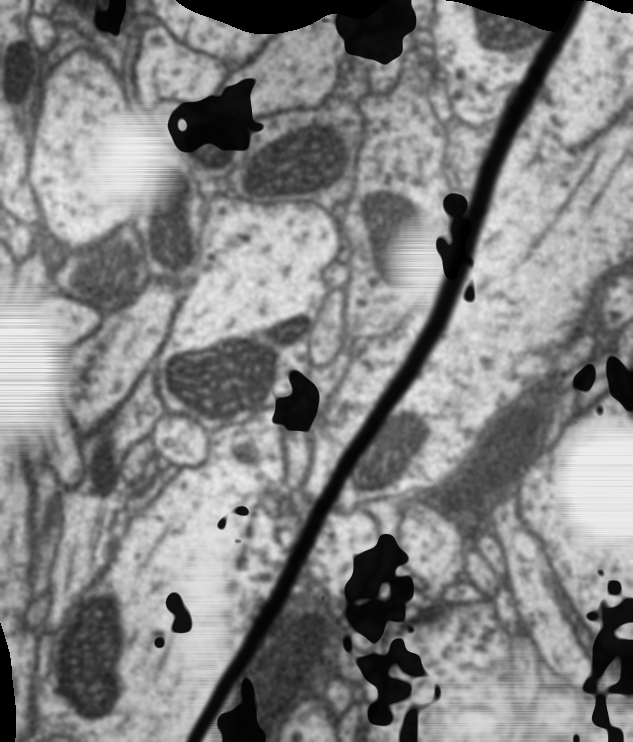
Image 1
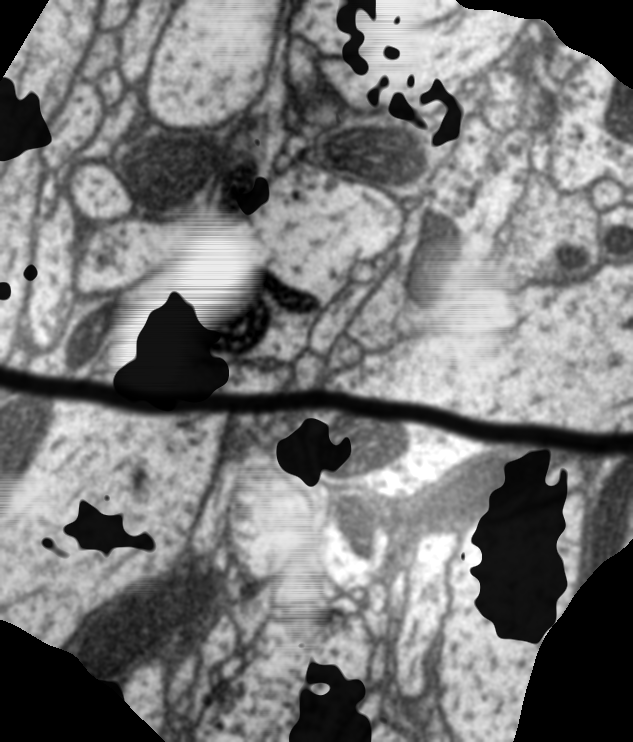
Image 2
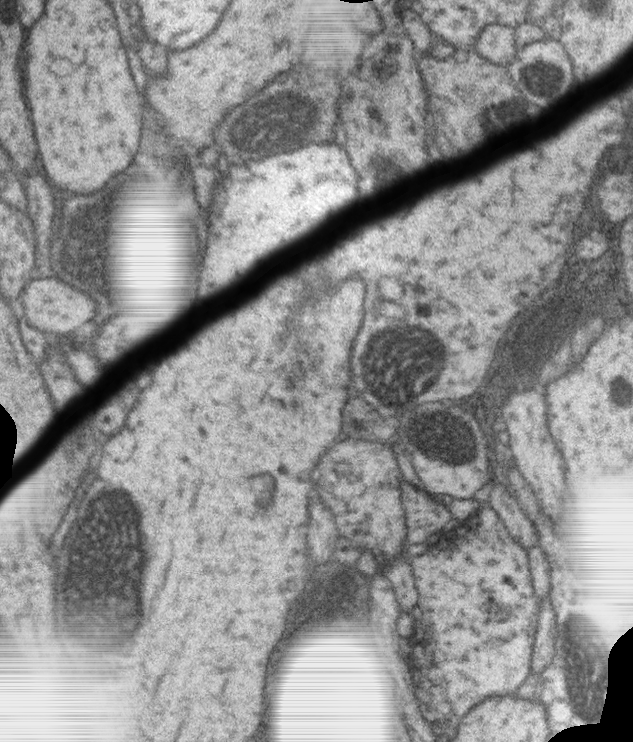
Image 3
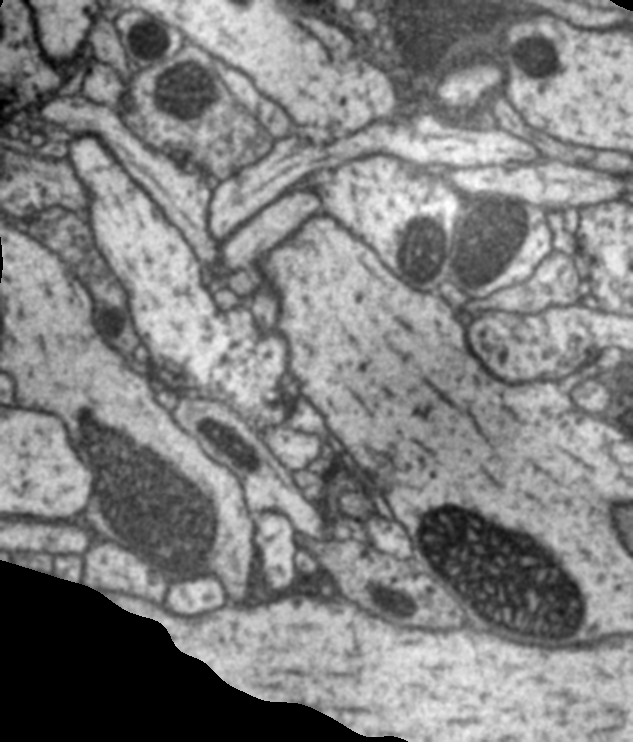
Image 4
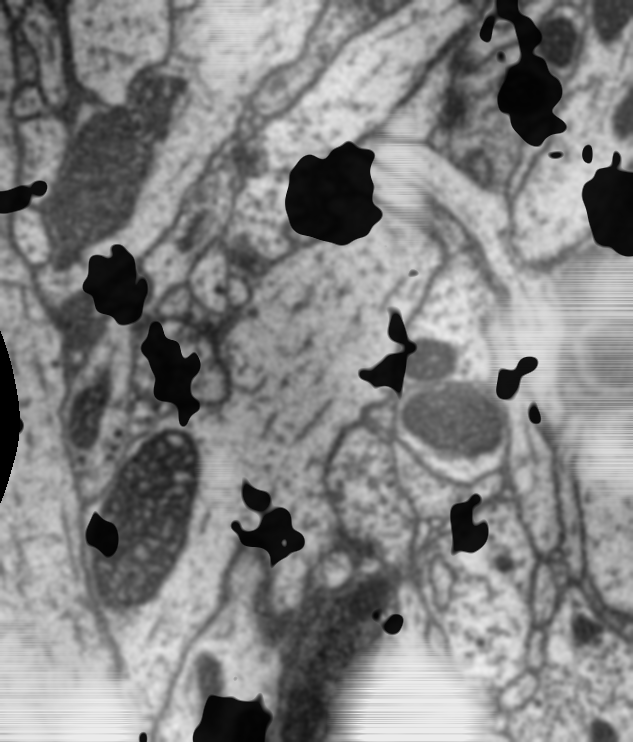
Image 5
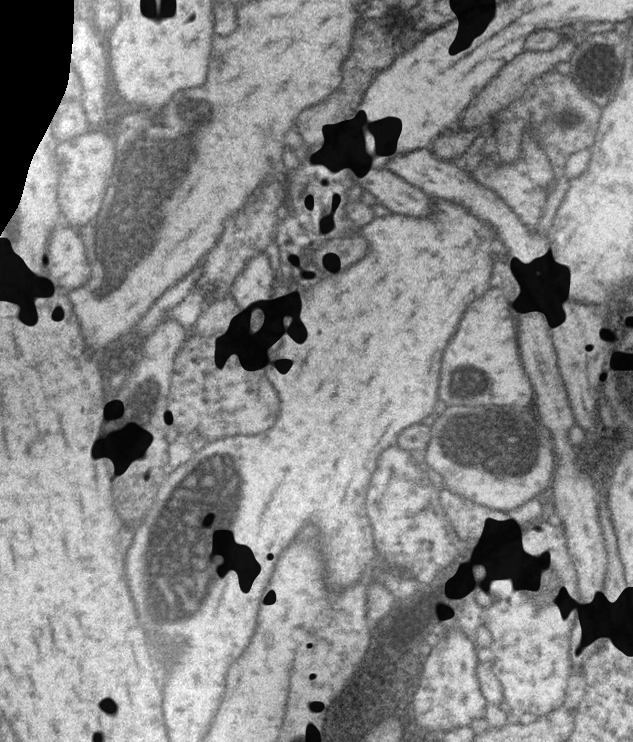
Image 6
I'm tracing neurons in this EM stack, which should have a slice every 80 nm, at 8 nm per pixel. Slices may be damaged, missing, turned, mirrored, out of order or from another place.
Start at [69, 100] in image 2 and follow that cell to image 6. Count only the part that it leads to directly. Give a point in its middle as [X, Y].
[88, 163]

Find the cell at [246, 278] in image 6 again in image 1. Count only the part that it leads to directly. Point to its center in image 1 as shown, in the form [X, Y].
[178, 439]

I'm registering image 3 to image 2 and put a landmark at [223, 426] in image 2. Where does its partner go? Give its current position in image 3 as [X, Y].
[280, 429]

